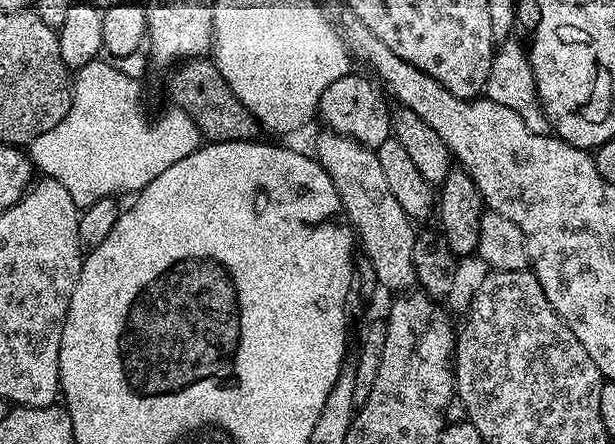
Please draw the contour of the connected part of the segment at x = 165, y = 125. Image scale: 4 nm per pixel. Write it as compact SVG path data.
M97 58L90 61L86 66L75 69L74 79L72 81L72 105L66 114L66 118L62 118L62 122L58 122L58 126L54 126L50 130L46 130L46 134L39 136L37 140L32 141L30 145L30 159L37 169L40 168L45 177L49 180L57 180L62 182L62 186L70 194L70 198L74 198L77 208L83 210L89 208L94 202L106 200L109 198L119 197L119 192L129 192L135 194L141 192L150 182L154 182L154 178L158 178L158 174L162 174L170 166L174 166L174 162L182 162L182 158L186 158L186 154L194 154L197 148L201 147L202 135L196 128L195 122L187 116L182 109L175 106L169 106L157 120L147 120L143 116L144 96L140 93L140 84L132 76L127 76L120 68L115 68L107 59Z

